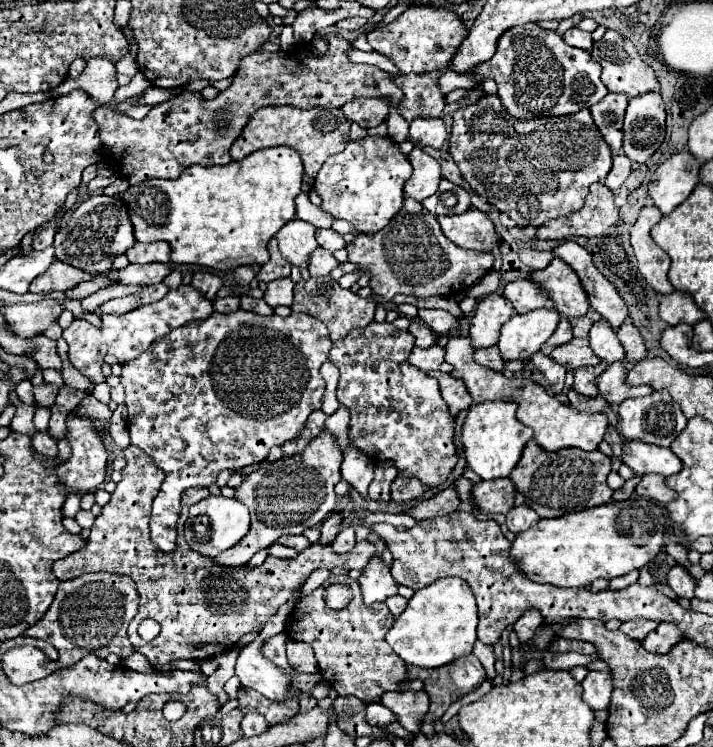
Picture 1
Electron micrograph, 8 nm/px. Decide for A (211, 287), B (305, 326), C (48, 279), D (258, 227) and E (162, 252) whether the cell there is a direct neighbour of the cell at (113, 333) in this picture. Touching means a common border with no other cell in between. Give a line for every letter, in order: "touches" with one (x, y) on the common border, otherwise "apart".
A: touches (200, 293)
B: touches (166, 334)
C: apart
D: apart
E: apart

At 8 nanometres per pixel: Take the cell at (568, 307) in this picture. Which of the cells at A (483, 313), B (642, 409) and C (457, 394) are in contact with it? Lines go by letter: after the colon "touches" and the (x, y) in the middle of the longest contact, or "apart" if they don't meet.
A: apart
B: apart
C: apart

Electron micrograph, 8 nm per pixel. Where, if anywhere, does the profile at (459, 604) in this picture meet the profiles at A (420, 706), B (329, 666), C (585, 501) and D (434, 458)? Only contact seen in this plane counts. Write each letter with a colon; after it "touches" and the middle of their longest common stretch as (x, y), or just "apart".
A: apart
B: touches (391, 647)
C: apart
D: apart

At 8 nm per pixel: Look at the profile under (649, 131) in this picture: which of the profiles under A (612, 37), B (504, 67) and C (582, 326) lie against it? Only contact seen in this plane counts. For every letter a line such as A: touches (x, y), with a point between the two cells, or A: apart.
A: touches (643, 93)
B: apart
C: apart

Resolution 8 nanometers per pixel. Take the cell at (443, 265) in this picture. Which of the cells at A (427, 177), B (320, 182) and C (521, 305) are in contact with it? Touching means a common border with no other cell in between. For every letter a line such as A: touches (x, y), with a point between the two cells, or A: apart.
A: touches (413, 199)
B: touches (387, 223)
C: apart

